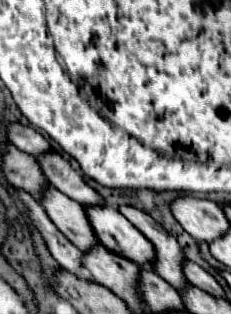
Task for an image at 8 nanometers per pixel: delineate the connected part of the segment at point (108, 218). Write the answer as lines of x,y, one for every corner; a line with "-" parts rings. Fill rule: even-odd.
100,205
100,207
86,207
88,219
96,231
96,237
108,251
122,255
140,267
152,267
156,261
156,251
152,243
124,217
120,211

